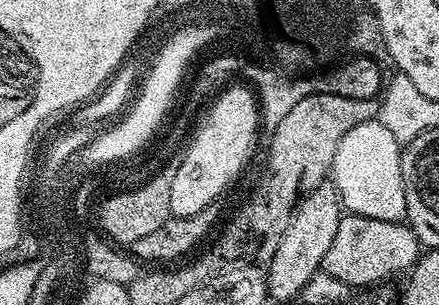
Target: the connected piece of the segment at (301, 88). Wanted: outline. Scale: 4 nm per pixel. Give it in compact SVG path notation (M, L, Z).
M351 56L349 63L341 73L334 74L334 77L330 77L330 80L324 82L282 81L271 76L270 73L259 72L250 65L246 67L244 77L247 82L258 83L253 88L253 92L256 94L256 100L260 106L260 121L265 128L267 125L267 130L273 131L280 123L280 119L284 119L284 115L288 115L288 111L292 111L292 107L296 107L296 103L300 103L300 99L308 99L308 95L327 93L329 89L334 89L332 95L355 97L357 101L374 101L384 89L384 76L382 77L382 69L377 63L379 62L373 56Z

